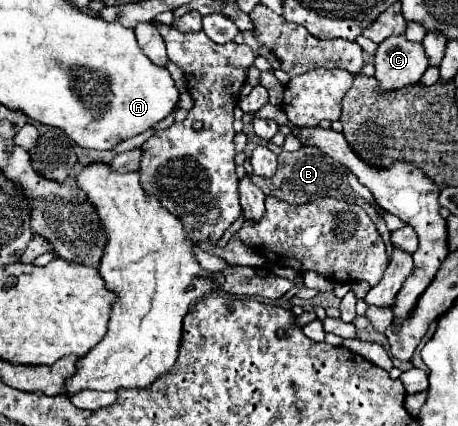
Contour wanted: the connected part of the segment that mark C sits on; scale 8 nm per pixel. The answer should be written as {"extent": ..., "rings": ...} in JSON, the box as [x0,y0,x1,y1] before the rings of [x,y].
{"extent":[375,34,427,90],"rings":[[[405,34],[387,38],[387,42],[379,44],[375,54],[375,78],[383,90],[397,90],[419,82],[427,66],[423,42],[411,42]]]}

